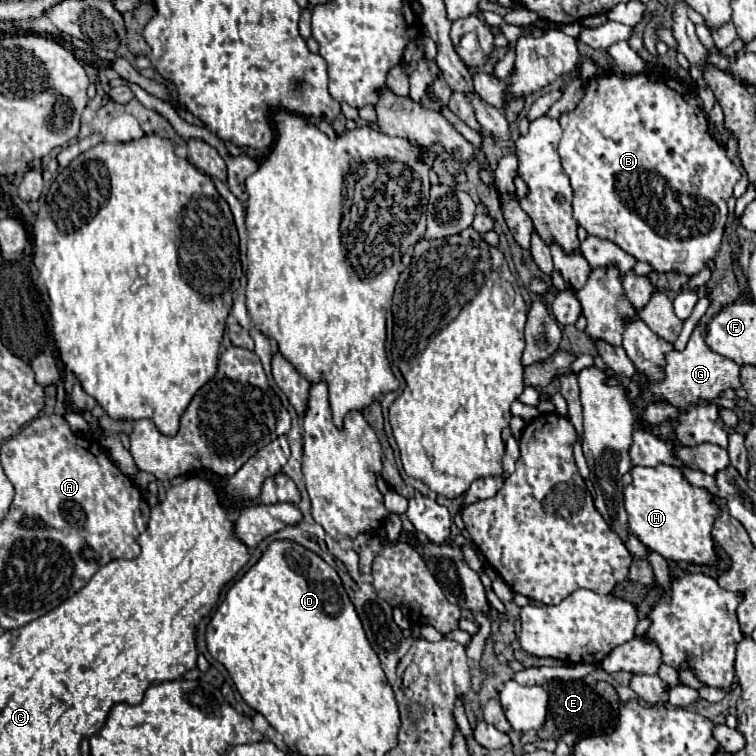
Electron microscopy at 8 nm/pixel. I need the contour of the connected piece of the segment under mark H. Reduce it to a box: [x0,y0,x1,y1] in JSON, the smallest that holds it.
[625,464,721,566]

